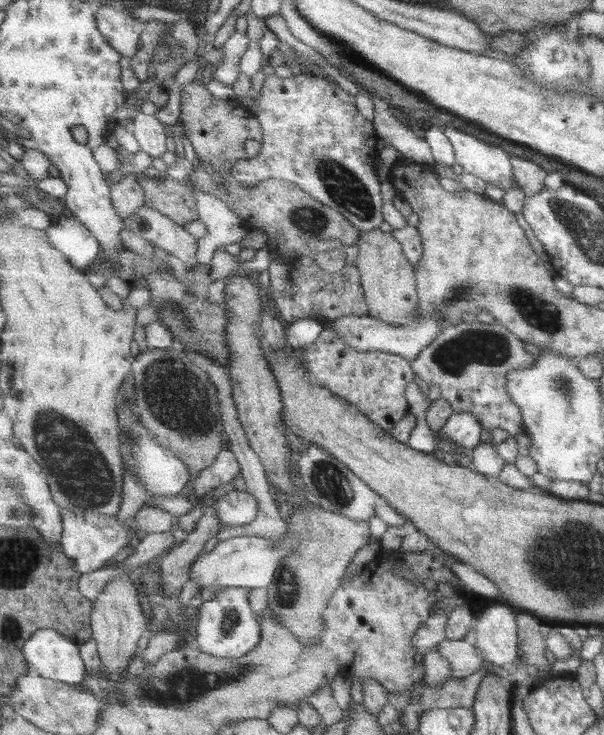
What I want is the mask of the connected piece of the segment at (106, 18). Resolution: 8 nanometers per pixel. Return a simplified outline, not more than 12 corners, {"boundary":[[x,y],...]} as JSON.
{"boundary":[[111,5],[98,6],[98,24],[110,44],[134,58],[142,35],[136,20]]}

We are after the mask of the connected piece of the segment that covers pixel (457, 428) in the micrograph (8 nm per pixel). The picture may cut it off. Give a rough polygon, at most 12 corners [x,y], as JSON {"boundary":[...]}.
{"boundary":[[455,413],[440,439],[476,449],[488,433],[472,413]]}

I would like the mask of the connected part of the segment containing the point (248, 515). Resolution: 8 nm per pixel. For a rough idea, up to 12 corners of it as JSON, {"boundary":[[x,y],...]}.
{"boundary":[[231,491],[214,507],[232,528],[252,524],[261,514],[258,497]]}

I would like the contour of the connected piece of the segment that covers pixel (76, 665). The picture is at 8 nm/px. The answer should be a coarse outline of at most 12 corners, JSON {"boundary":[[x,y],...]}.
{"boundary":[[40,629],[23,647],[40,676],[82,685],[80,645]]}

